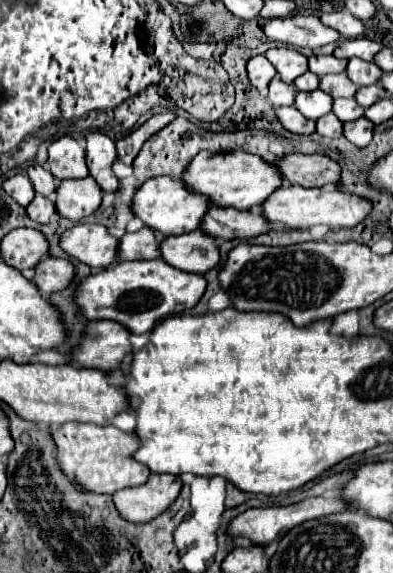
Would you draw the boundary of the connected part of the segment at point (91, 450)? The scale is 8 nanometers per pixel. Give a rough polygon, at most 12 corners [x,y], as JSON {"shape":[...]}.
{"shape":[[115,426],[53,428],[55,460],[81,492],[145,484],[137,436]]}

